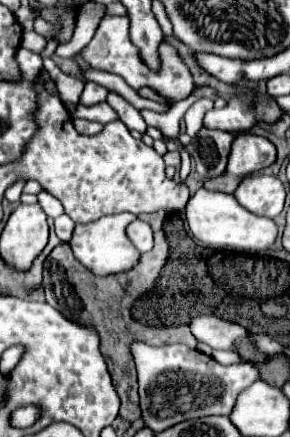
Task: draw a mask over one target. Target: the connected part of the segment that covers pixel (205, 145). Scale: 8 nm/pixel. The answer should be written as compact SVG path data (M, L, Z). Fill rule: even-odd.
M200 128L194 142L190 142L188 152L196 164L196 172L204 178L220 176L226 170L226 160L232 144L232 134L224 130Z

